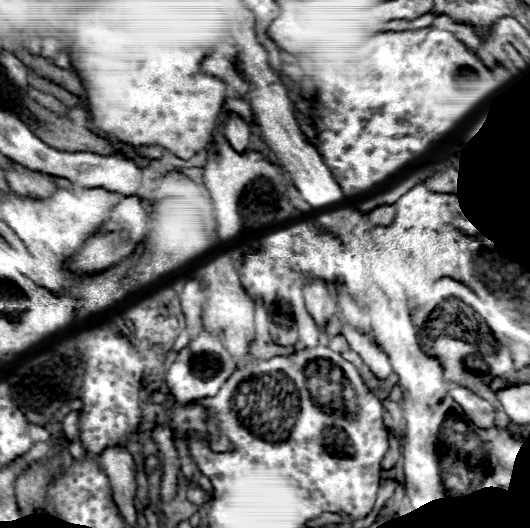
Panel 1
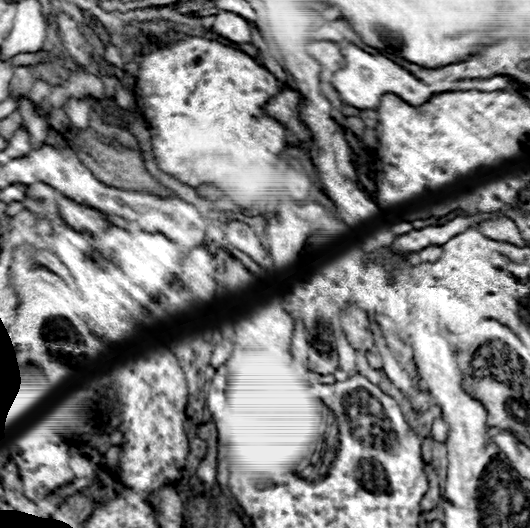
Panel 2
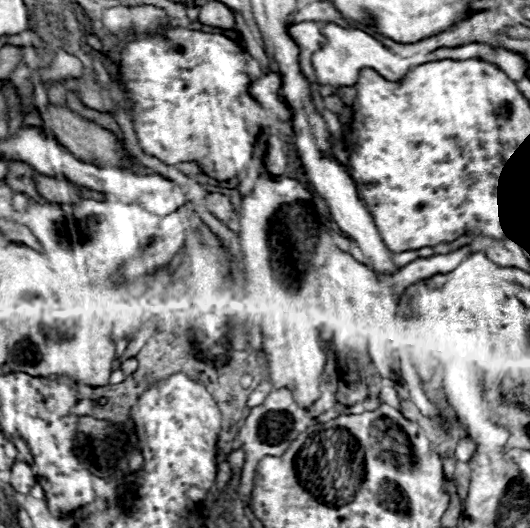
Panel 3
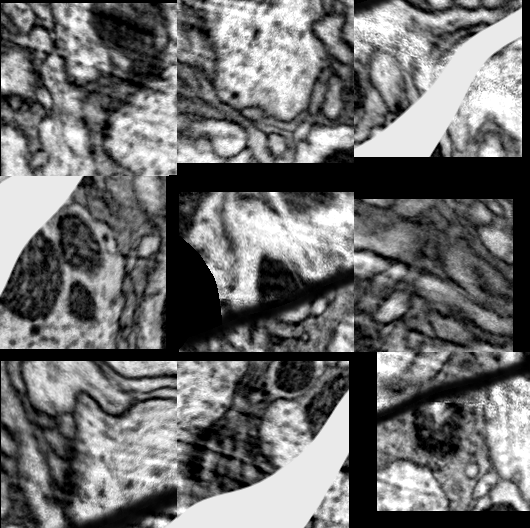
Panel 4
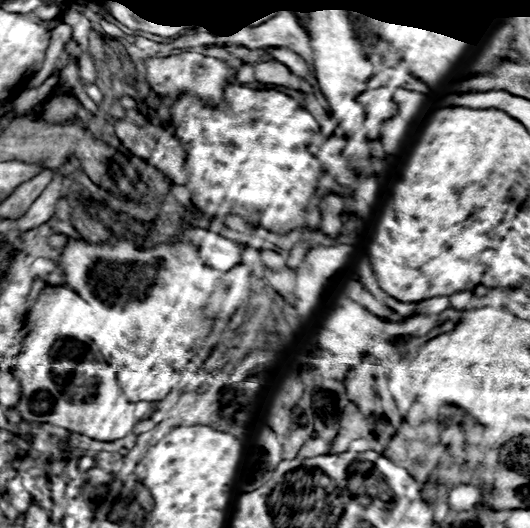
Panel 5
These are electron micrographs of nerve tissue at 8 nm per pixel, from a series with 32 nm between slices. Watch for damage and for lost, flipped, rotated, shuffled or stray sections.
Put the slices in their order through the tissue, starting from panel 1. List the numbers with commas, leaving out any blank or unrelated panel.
1, 2, 3, 4, 5

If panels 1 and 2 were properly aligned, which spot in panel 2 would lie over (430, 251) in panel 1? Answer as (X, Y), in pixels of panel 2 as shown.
(476, 292)

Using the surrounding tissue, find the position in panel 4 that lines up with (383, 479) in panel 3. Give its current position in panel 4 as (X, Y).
(74, 287)

